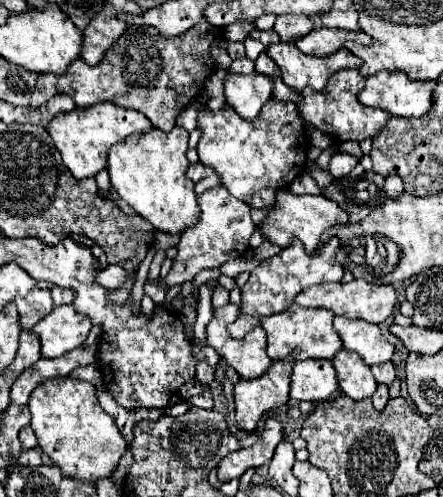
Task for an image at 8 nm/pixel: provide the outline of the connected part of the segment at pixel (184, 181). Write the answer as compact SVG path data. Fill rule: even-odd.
M180 126L170 132L150 128L144 136L132 136L126 142L114 144L108 152L108 172L112 188L130 208L148 220L156 230L168 234L182 234L186 228L198 224L200 206L196 204L194 182L186 176L188 160L188 132Z

